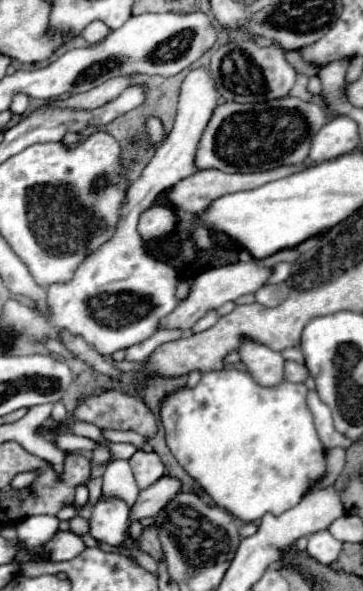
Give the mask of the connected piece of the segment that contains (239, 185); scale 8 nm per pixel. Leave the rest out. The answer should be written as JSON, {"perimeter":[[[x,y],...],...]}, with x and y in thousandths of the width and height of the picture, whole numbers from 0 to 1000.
{"perimeter":[[[802,277],[802,284],[752,284],[736,291],[697,291],[697,294],[625,294],[625,291],[603,291],[603,288],[548,288],[532,298],[499,305],[493,311],[482,311],[466,325],[460,325],[460,338],[471,349],[482,349],[493,359],[521,359],[521,362],[548,362],[559,355],[570,355],[570,345],[581,345],[581,338],[598,338],[603,332],[636,328],[636,325],[664,325],[664,321],[691,321],[691,318],[713,318],[747,305],[769,305],[780,298],[796,298],[802,291],[824,291],[846,284],[846,277]]]}

